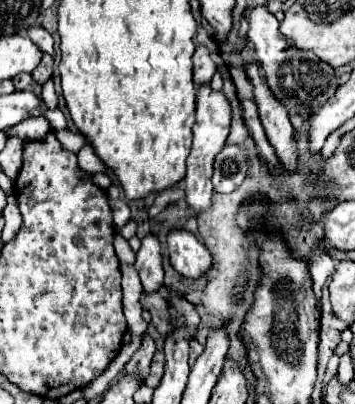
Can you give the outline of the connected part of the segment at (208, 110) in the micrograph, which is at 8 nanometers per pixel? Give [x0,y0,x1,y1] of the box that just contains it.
[184,85,230,213]

